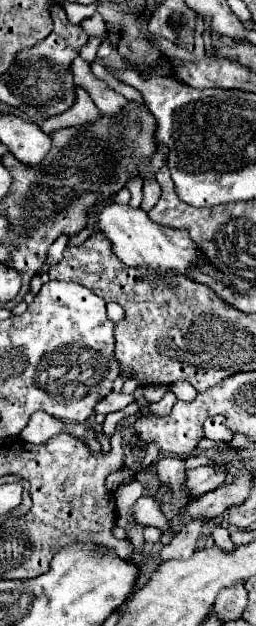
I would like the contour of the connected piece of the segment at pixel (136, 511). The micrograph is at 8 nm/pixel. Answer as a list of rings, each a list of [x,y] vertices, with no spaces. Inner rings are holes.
[[[141,496],[141,498],[131,506],[131,516],[133,516],[139,524],[143,524],[143,526],[155,526],[155,528],[159,528],[159,530],[163,532],[163,540],[167,540],[167,542],[163,542],[165,546],[173,540],[171,528],[169,528],[167,520],[165,520],[165,516],[163,516],[163,512],[161,512],[161,508],[155,504],[153,498]]]

